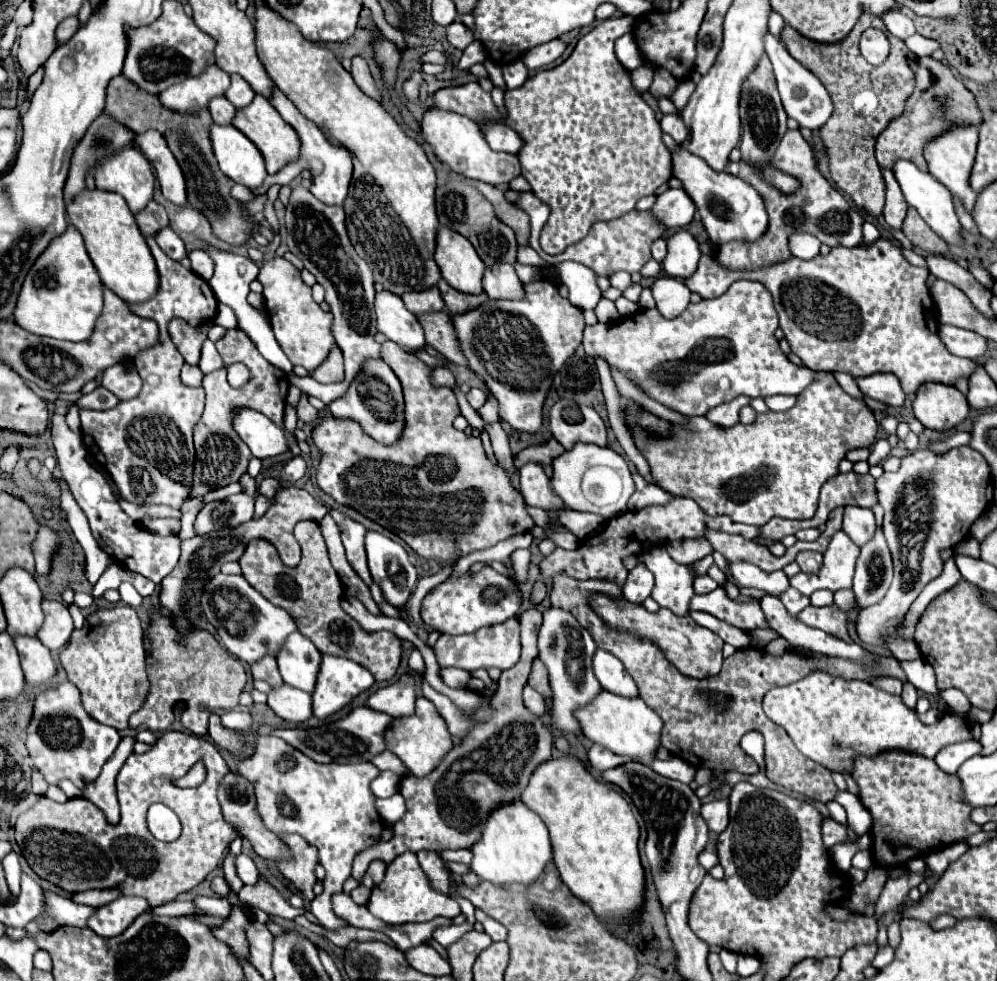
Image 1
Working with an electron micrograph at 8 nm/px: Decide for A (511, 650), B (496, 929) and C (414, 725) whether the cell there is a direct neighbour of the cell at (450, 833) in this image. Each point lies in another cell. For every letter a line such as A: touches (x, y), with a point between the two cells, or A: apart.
A: touches (520, 647)
B: apart
C: touches (434, 768)

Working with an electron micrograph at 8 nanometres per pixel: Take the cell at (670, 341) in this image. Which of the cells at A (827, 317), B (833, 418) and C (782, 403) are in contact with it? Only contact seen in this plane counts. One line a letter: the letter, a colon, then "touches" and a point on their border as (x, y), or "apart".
A: touches (752, 281)
B: touches (808, 384)
C: touches (780, 394)

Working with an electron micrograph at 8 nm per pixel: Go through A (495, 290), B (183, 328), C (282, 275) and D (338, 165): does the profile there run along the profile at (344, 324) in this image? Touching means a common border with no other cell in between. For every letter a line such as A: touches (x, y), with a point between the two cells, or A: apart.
A: apart
B: apart
C: touches (331, 328)
D: touches (321, 201)

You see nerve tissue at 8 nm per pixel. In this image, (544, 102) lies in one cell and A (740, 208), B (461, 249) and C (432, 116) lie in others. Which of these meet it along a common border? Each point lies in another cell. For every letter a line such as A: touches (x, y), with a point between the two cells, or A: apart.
A: touches (671, 163)
B: apart
C: touches (459, 114)

